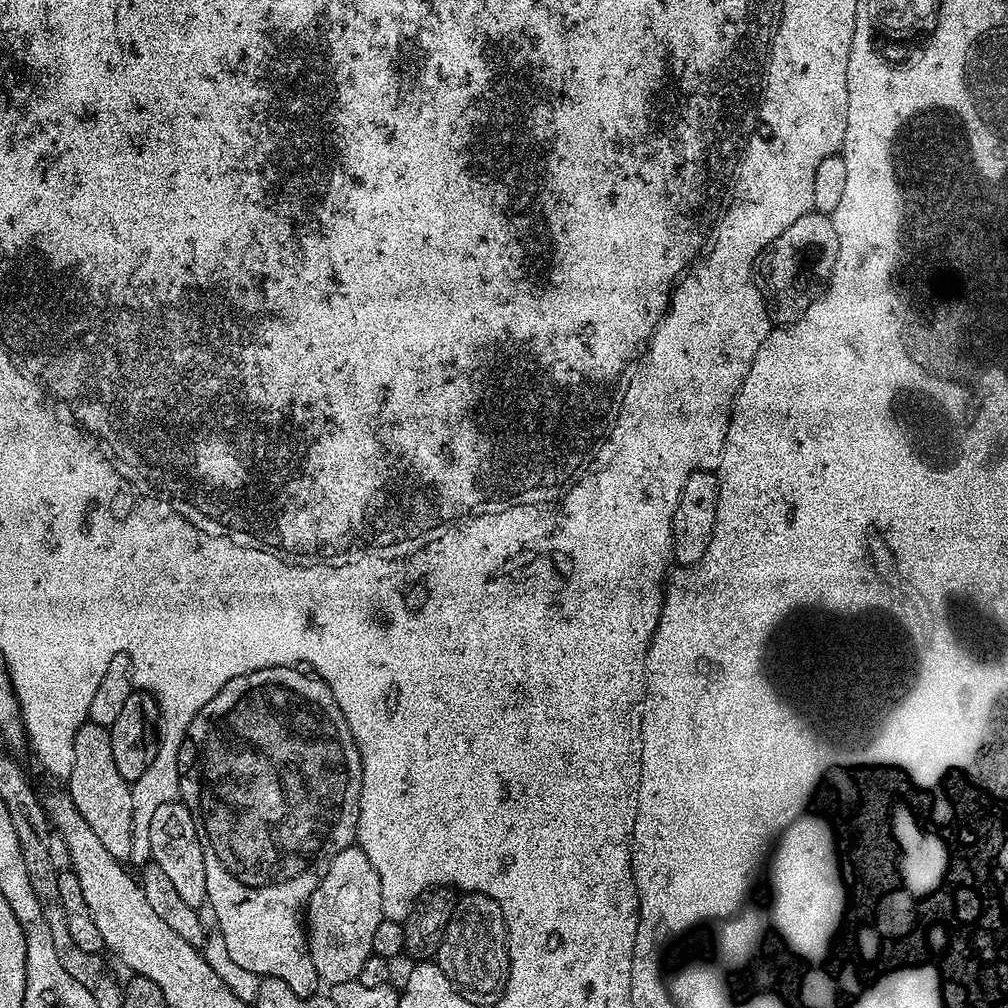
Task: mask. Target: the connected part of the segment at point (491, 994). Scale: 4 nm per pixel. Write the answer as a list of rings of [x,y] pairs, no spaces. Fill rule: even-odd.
[[[469,892],[456,901],[456,909],[440,943],[438,963],[452,980],[452,985],[474,1006],[494,1006],[506,990],[510,974],[508,927],[502,906],[486,894]]]

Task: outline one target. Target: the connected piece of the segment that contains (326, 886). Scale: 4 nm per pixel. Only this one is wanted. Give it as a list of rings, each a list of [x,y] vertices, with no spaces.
[[[359,846],[342,850],[342,854],[338,854],[338,858],[330,862],[330,870],[326,870],[322,882],[318,882],[318,890],[314,890],[306,909],[306,935],[310,958],[314,958],[314,970],[318,970],[325,985],[331,986],[338,982],[357,979],[362,966],[372,956],[374,930],[378,930],[383,919],[382,886],[374,866],[370,866],[370,858],[366,858],[366,854]]]

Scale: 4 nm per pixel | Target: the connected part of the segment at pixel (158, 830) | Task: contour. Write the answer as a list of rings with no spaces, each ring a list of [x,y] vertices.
[[[165,802],[154,810],[154,818],[150,818],[150,850],[151,863],[162,866],[162,871],[170,877],[170,883],[176,887],[186,906],[200,910],[205,907],[208,895],[206,894],[206,858],[202,854],[202,842],[198,838],[196,823],[192,812],[183,802]]]

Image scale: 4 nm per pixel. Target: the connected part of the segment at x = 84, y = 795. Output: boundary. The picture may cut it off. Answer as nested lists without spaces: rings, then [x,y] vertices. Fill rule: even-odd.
[[[91,722],[80,727],[74,738],[74,758],[68,770],[66,791],[78,814],[82,814],[94,834],[98,834],[105,850],[114,854],[118,861],[131,861],[134,846],[132,784],[124,780],[122,774],[118,774],[114,750],[110,750],[108,729]]]

